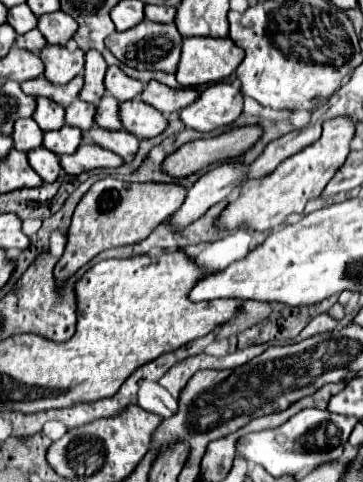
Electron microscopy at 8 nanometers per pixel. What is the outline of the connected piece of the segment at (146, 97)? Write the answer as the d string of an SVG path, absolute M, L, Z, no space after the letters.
M152 80L150 84L146 84L144 92L142 92L142 100L150 106L154 106L156 110L160 110L162 114L172 114L172 112L180 112L186 106L190 106L192 102L198 100L198 90L194 88L168 88L156 80Z

